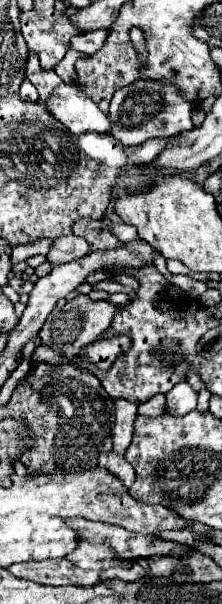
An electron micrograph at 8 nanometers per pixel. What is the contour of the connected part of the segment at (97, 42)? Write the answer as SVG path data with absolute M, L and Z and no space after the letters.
M101 28L101 30L93 30L93 32L85 32L81 36L73 36L71 38L71 48L85 52L85 54L95 54L97 50L103 48L105 40L107 40L109 30Z

